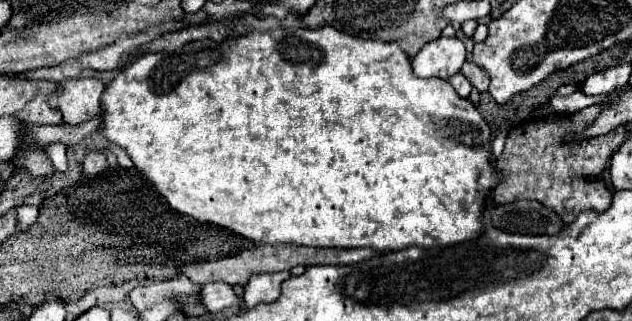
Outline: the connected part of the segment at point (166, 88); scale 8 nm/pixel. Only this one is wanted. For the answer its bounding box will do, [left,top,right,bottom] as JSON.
[100,28,498,250]

